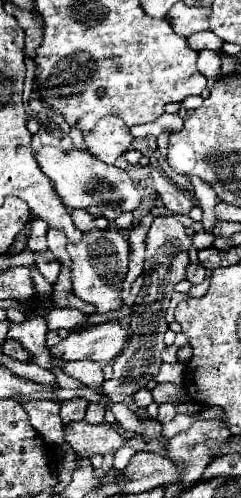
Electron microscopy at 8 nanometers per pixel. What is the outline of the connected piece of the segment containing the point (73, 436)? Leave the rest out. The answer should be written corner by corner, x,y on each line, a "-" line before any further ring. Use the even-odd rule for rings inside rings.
67,424
65,428
65,442
75,450
79,458
89,458
93,454
107,454
115,452
123,446
125,438
109,424

